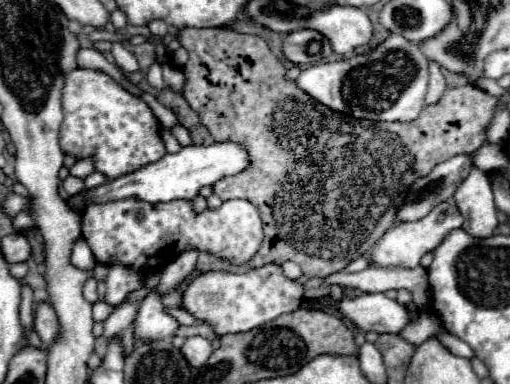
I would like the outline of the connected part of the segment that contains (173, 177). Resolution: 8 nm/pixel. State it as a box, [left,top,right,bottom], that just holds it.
[67,143,249,213]

